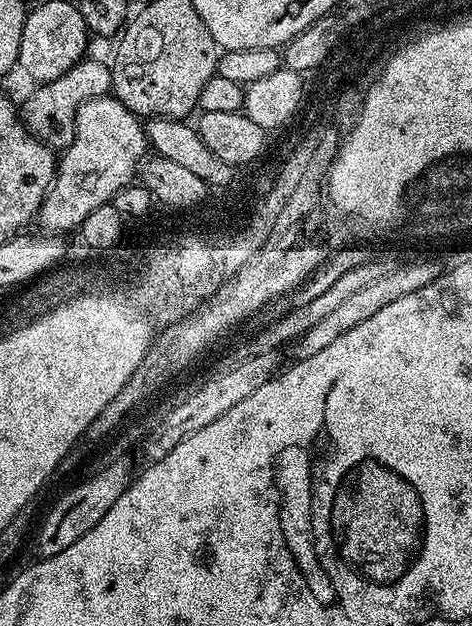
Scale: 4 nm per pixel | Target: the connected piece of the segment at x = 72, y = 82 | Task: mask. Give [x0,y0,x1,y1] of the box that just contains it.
[21,57,111,149]

